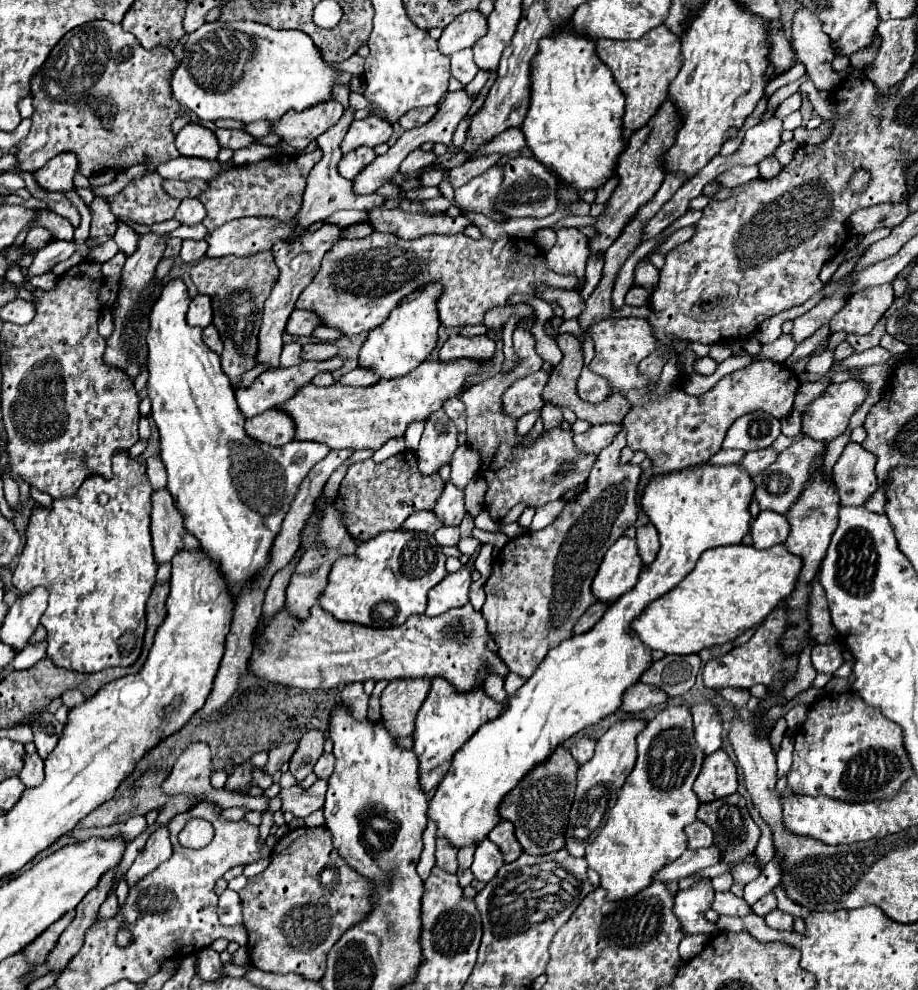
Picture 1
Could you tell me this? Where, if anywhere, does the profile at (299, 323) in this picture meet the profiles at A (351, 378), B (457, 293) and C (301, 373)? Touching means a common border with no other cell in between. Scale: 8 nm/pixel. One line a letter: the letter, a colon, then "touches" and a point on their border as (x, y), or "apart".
A: apart
B: touches (311, 312)
C: apart

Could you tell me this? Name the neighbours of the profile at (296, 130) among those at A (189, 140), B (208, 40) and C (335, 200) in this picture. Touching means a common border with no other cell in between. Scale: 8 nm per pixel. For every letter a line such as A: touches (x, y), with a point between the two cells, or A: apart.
A: apart
B: touches (302, 109)
C: touches (332, 126)

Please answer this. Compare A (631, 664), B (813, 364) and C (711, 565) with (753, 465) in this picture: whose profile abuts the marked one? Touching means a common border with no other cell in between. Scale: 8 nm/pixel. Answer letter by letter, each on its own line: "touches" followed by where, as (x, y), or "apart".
A: touches (745, 469)
B: apart
C: apart

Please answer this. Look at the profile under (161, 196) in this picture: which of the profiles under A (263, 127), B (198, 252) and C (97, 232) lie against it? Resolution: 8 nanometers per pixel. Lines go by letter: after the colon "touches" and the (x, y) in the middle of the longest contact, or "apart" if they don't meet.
A: apart
B: apart
C: touches (109, 207)

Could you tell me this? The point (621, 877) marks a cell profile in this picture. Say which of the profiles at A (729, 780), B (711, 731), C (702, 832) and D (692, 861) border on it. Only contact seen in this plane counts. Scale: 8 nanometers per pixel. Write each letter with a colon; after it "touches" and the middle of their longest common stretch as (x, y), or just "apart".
A: touches (695, 779)
B: touches (694, 734)
C: touches (686, 833)
D: touches (667, 863)

